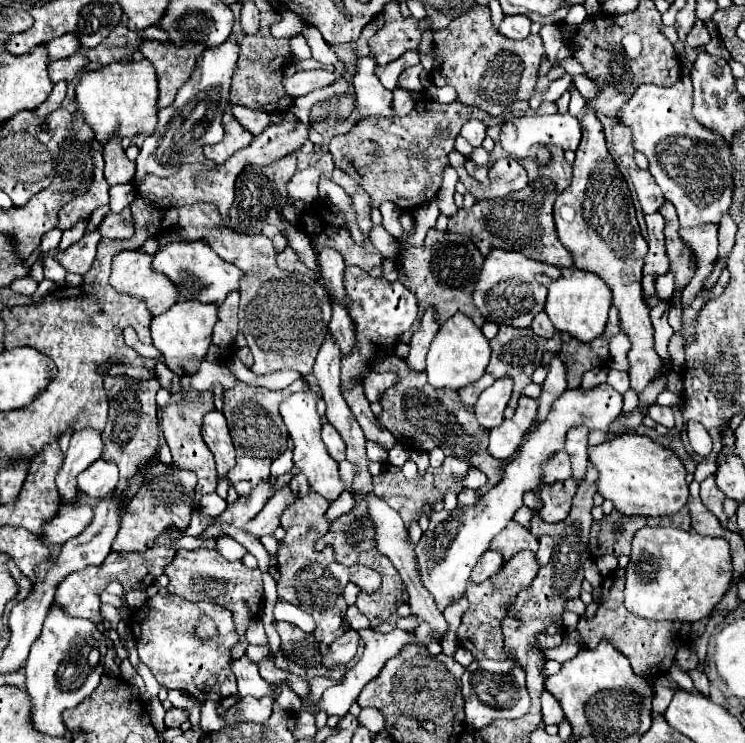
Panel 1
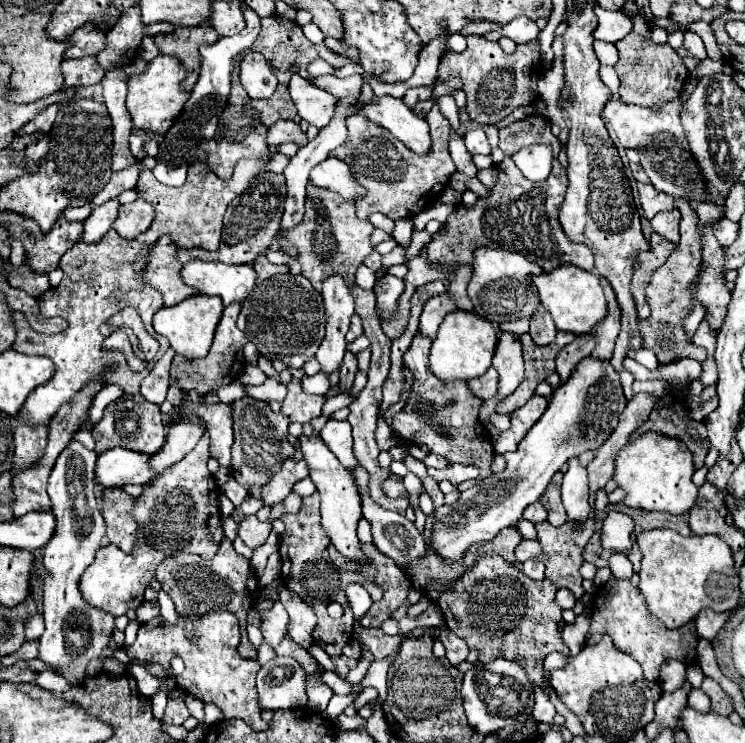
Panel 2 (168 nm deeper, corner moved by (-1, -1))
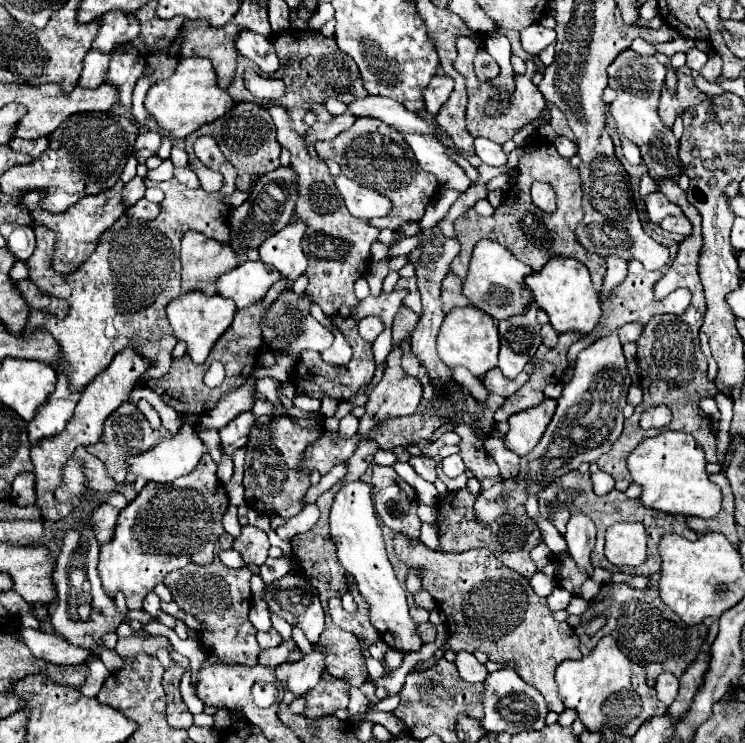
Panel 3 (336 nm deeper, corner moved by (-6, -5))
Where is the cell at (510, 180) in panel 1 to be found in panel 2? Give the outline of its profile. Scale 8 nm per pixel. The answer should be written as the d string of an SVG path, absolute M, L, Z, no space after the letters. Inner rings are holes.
M450 134L450 154L452 154L452 160L454 160L458 172L462 172L468 178L476 176L476 166L472 162L472 156L466 152L464 140L456 134Z

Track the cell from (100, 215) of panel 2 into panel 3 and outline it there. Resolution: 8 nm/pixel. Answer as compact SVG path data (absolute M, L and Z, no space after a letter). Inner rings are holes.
M135 176L131 182L127 182L125 188L123 188L123 200L125 200L125 206L129 208L129 206L135 204L139 198L143 198L143 196L145 196L145 190L147 190L147 186L145 186L143 178L139 178L139 176Z

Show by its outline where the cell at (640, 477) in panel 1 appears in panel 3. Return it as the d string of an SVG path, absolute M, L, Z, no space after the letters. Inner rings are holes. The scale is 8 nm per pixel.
M663 432L643 440L627 458L633 482L643 486L641 502L669 514L713 518L721 508L721 490L707 478L707 460L701 444L685 432Z

